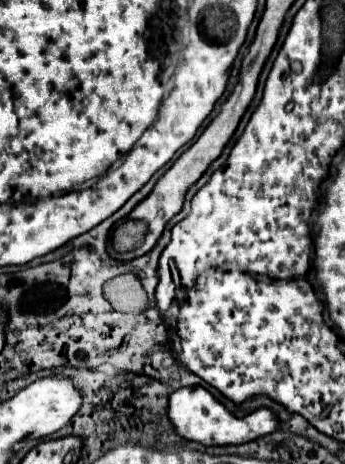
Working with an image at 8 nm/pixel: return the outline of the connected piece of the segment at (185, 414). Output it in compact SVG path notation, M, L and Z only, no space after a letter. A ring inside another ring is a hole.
M185 386L175 390L169 396L169 418L171 424L175 426L175 430L187 438L187 440L195 440L201 442L205 446L223 446L223 444L243 444L243 442L251 442L259 436L271 434L273 430L277 430L279 426L279 418L273 410L269 408L257 408L251 414L245 414L241 418L233 416L219 400L213 398L211 392L207 392L203 386Z

